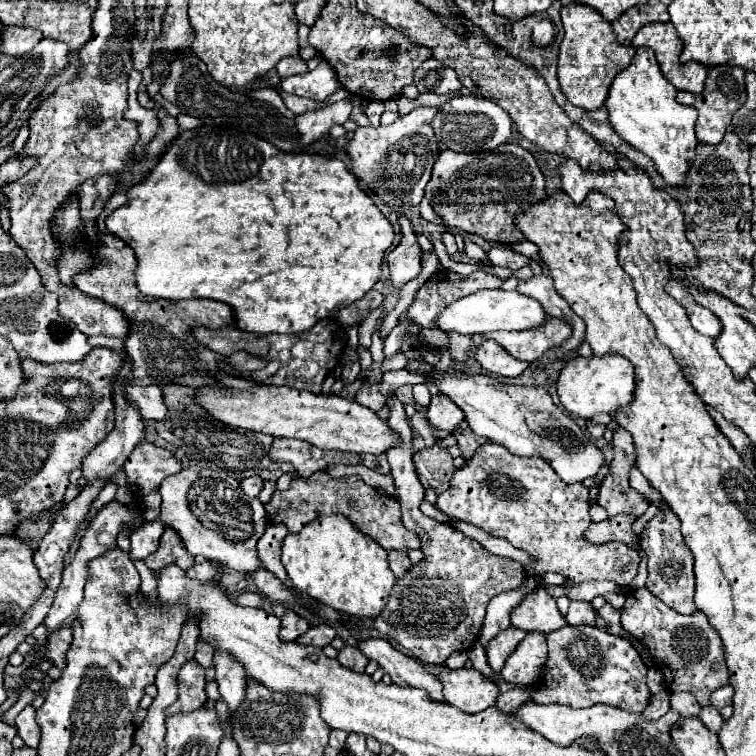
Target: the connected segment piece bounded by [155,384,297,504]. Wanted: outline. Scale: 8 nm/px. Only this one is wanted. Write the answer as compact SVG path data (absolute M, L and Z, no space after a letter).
M167 384L163 386L163 398L167 406L167 416L155 424L155 430L163 440L179 446L187 454L189 464L205 466L219 474L233 474L237 480L243 480L253 474L261 476L267 484L259 494L259 500L263 504L271 500L275 492L275 482L283 474L293 474L297 478L297 472L291 464L275 464L273 460L269 462L269 444L273 442L271 436L241 432L237 428L225 428L225 424L217 424L217 420L213 420L205 410L197 408L195 400L191 400L189 386Z

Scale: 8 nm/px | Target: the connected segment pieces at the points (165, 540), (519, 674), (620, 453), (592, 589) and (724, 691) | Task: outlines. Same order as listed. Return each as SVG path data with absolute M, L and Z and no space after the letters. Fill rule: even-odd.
M165 528L157 552L153 552L151 556L147 556L145 564L157 576L163 568L167 568L171 564L177 564L183 570L191 568L193 566L193 556L189 556L189 552L185 552L185 546L181 544L181 538L173 530Z
M527 634L513 654L507 658L501 676L515 686L533 686L541 676L541 668L547 662L547 638L545 634Z
M615 430L613 434L613 446L615 446L615 458L609 464L609 484L601 484L597 504L607 510L609 516L617 514L631 514L639 518L649 504L641 500L641 494L635 492L629 482L627 474L631 470L631 464L635 462L637 454L633 452L633 440L627 430Z
M585 582L585 584L573 584L569 588L563 586L549 586L547 592L553 598L561 598L567 596L569 600L581 600L581 602L591 602L595 596L607 594L607 592L621 592L623 588L619 588L617 584L609 584L609 582Z
M729 684L717 688L717 690L713 692L713 696L711 696L711 706L717 708L719 714L721 714L725 720L731 716L731 710L733 710L733 708L731 708L731 696L733 696L733 692L731 692L731 686L729 686Z

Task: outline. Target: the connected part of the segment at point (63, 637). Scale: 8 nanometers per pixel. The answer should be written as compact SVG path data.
M67 626L59 628L57 632L51 632L49 640L47 640L47 652L45 658L53 662L53 666L57 666L59 670L65 668L65 654L69 650L71 644L71 632Z

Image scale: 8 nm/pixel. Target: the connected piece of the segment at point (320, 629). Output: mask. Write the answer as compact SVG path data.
M319 624L319 626L313 626L309 628L297 642L299 644L305 644L305 646L317 646L317 648L325 648L327 644L333 642L335 638L335 628L331 628L329 624Z

